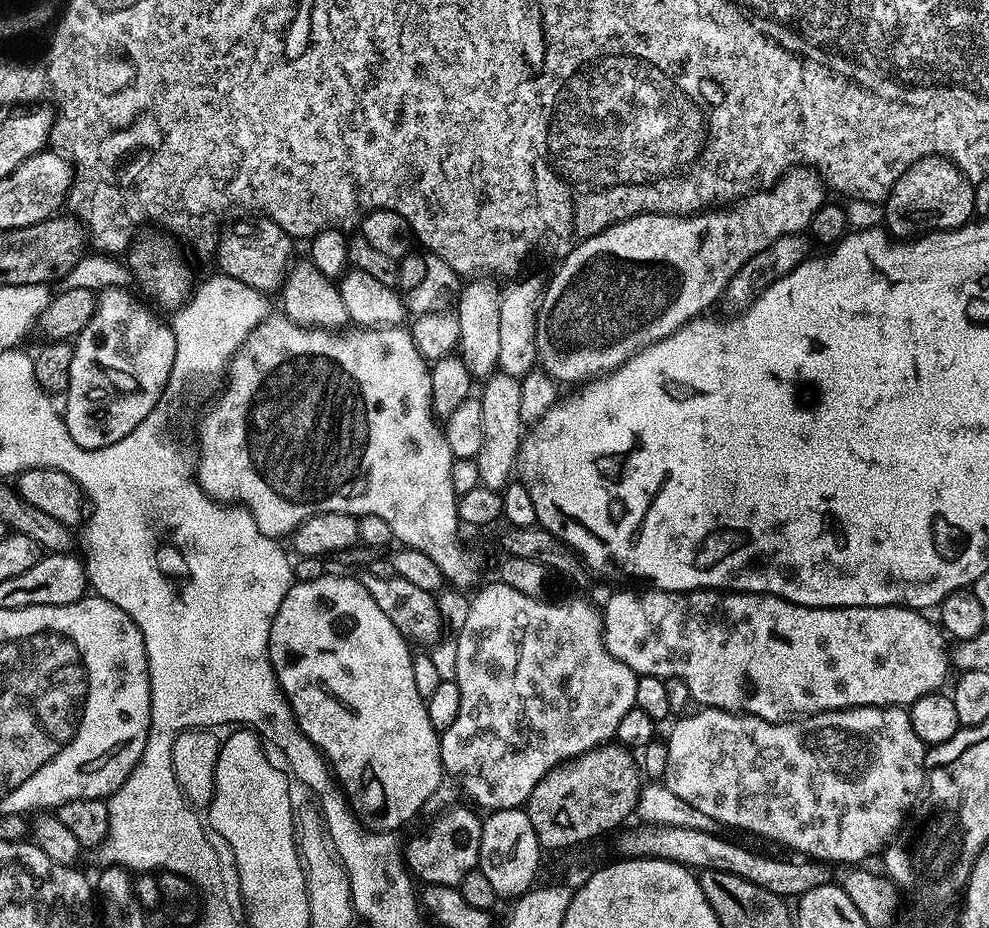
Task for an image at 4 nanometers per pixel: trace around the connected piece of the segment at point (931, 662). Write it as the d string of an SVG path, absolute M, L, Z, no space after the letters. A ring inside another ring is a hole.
M712 590L707 594L685 594L683 592L616 592L602 607L604 645L618 662L626 662L637 677L659 676L666 681L678 677L690 690L693 701L706 708L720 708L724 712L735 712L746 716L757 716L773 722L788 722L793 718L813 716L819 712L840 712L843 708L904 708L931 692L939 692L945 686L944 679L950 668L950 644L939 623L927 620L923 611L906 608L898 604L890 606L858 606L857 608L807 608L777 596L765 596L759 592L729 592Z

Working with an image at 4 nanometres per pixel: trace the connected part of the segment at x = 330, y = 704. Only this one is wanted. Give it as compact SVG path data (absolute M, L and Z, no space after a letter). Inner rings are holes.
M327 574L313 581L299 581L293 583L292 588L282 598L282 606L278 606L278 614L272 623L270 630L270 642L268 643L268 657L272 663L272 669L276 671L276 677L280 683L280 689L288 697L288 704L292 707L292 713L296 715L298 726L310 738L310 742L315 748L320 749L325 760L328 761L328 767L331 775L334 777L339 789L344 793L344 798L348 802L348 807L353 816L360 821L363 827L369 832L391 832L395 833L396 828L403 826L407 820L412 820L424 808L424 803L435 794L440 788L440 783L446 780L446 773L442 766L440 757L440 733L430 726L430 714L426 698L418 694L418 689L414 687L414 666L412 657L414 655L409 641L382 614L378 602L370 598L366 586L360 584L359 579L348 576L333 576Z

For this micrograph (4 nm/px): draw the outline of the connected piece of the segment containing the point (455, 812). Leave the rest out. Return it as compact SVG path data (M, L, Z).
M471 807L468 808L446 809L441 816L434 817L417 836L410 837L408 844L406 840L402 848L404 863L417 881L459 886L467 872L479 865L482 820L471 812Z

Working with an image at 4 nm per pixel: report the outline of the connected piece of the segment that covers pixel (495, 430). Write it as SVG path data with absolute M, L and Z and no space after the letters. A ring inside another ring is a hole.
M496 374L485 384L488 385L484 388L484 396L479 397L479 402L482 406L482 419L486 425L486 438L482 442L482 450L476 455L475 462L481 485L500 492L510 483L517 471L518 457L526 435L526 425L522 418L522 394L520 383L515 376Z

